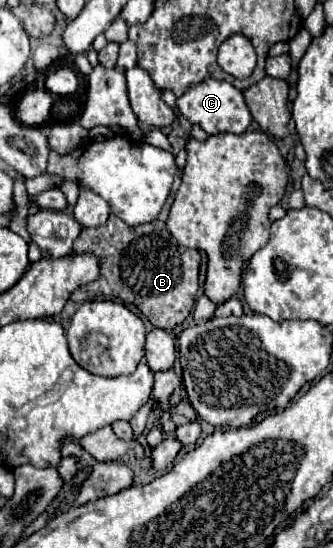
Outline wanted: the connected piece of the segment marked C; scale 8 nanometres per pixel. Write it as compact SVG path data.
M208 78L204 82L200 82L200 84L188 86L184 90L184 94L176 98L176 106L178 106L182 116L186 116L192 124L198 124L206 134L220 134L220 132L242 134L252 122L252 116L248 112L248 106L244 104L242 92L236 90L226 80Z

